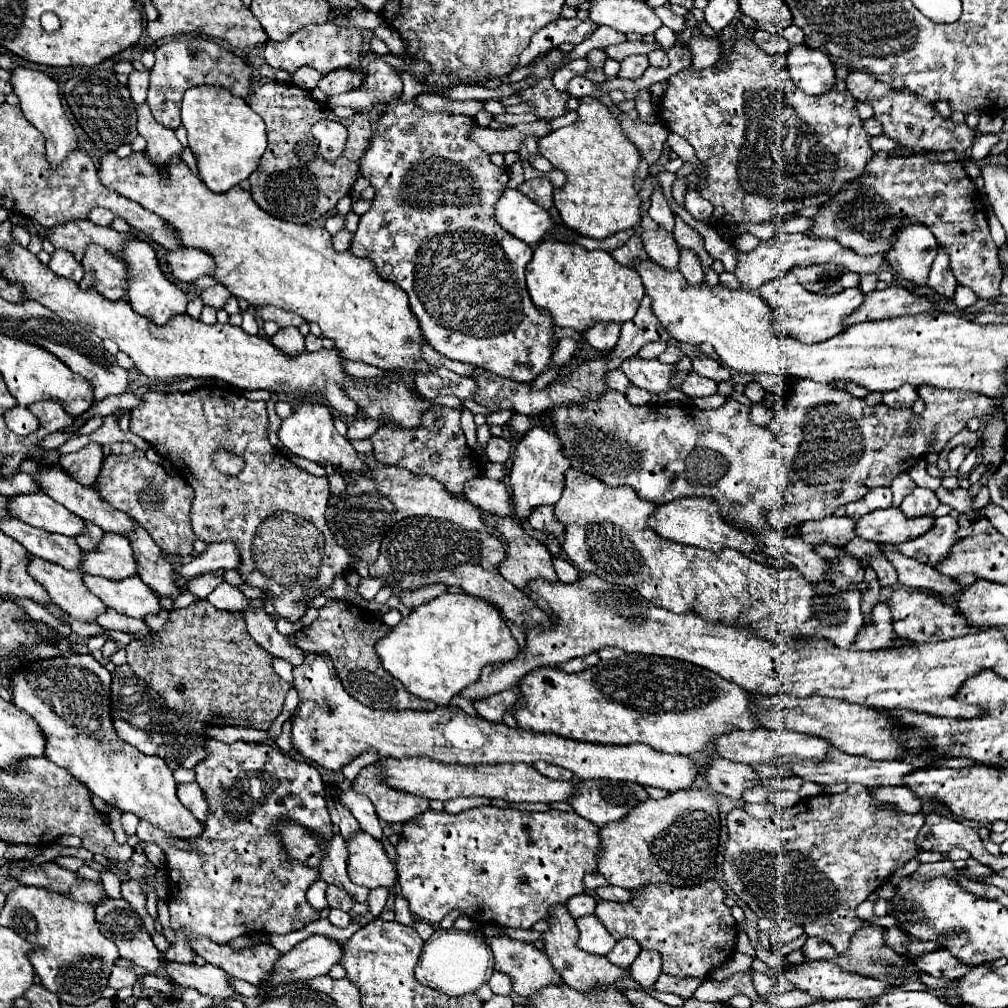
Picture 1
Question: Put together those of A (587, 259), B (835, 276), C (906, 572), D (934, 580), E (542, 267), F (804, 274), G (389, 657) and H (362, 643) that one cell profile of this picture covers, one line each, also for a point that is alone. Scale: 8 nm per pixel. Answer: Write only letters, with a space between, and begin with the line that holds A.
A E
B F
C D
G
H

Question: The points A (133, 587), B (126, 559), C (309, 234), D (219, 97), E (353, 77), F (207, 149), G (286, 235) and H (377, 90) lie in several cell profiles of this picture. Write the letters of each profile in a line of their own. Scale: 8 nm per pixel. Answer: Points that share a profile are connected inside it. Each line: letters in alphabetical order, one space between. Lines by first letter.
A
B
C G
D F
E
H

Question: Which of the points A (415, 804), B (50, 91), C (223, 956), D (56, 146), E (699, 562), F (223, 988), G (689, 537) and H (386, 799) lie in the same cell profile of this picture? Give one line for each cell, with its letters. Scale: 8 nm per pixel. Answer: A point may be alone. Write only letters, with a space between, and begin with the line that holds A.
A H
B D
C
E
F
G

